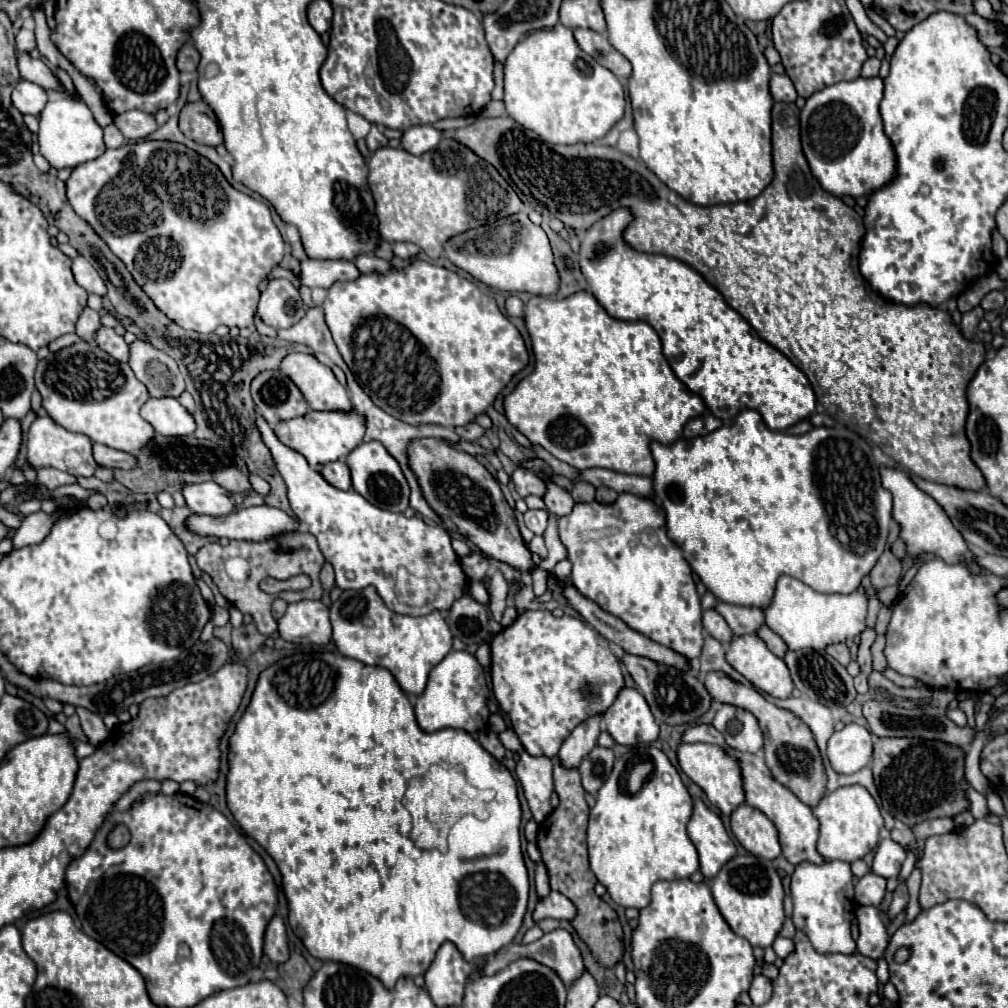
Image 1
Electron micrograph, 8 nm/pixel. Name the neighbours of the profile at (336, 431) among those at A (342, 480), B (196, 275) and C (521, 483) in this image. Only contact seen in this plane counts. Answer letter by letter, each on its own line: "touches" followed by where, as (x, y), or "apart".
A: touches (331, 461)
B: apart
C: apart

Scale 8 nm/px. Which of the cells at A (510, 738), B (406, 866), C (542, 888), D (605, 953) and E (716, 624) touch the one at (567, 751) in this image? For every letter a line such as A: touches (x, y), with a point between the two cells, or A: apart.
A: apart
B: apart
C: apart
D: touches (564, 766)
E: apart

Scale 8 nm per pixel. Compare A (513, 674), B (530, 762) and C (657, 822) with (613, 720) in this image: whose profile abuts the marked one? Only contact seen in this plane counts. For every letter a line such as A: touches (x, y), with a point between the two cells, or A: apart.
A: touches (614, 701)
B: apart
C: touches (640, 744)

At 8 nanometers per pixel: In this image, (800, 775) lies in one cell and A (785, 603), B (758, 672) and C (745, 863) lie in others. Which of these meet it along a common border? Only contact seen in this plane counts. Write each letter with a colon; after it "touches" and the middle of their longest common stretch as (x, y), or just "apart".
A: apart
B: touches (757, 690)
C: apart

